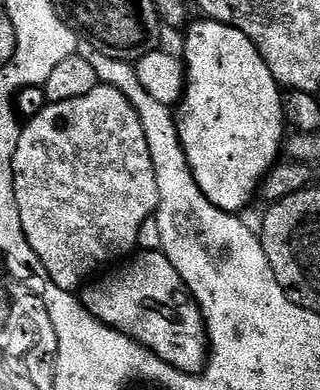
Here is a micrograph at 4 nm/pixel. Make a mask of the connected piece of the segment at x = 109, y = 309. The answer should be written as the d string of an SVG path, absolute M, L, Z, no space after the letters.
M141 249L136 256L125 270L112 268L105 278L89 281L79 291L80 302L103 326L141 342L151 354L157 354L175 370L183 374L200 374L208 365L210 349L200 306L192 299L188 285L182 276L178 276L163 250Z

